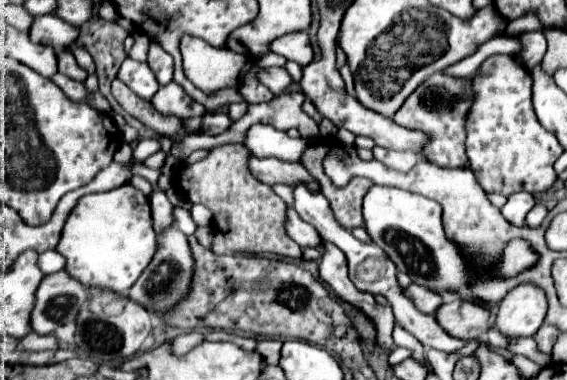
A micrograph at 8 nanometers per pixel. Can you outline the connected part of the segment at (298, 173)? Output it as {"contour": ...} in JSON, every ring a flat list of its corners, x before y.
{"contour":[[250,155,248,169,256,179,260,179,266,185,274,185,274,183,292,185,296,181,306,181,312,191,320,189,318,183,308,175,308,171,304,169,302,163,286,163,286,161,280,161,276,157]]}

